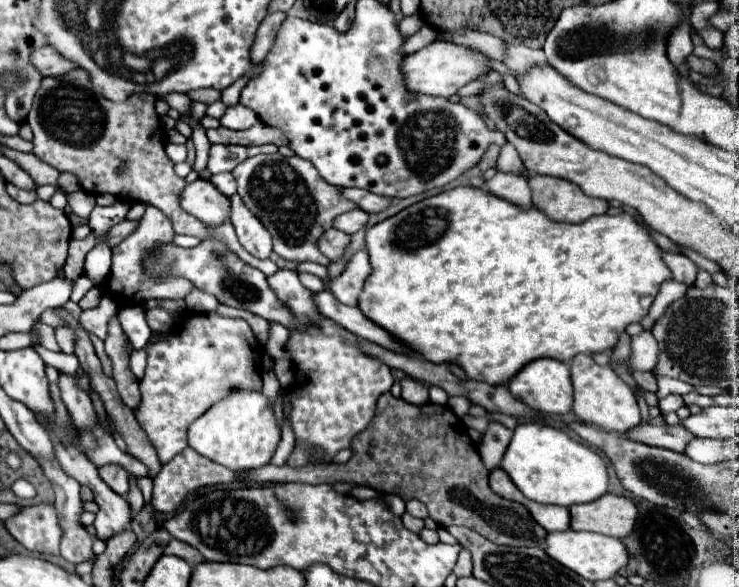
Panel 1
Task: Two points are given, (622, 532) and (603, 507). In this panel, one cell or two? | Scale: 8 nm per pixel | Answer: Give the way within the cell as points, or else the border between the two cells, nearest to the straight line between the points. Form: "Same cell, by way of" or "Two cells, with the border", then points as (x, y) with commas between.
Same cell, by way of (608, 520)

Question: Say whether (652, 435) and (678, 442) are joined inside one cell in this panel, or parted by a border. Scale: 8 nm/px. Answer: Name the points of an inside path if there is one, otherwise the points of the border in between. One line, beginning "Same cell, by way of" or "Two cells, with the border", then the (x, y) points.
Same cell, by way of (665, 440)

